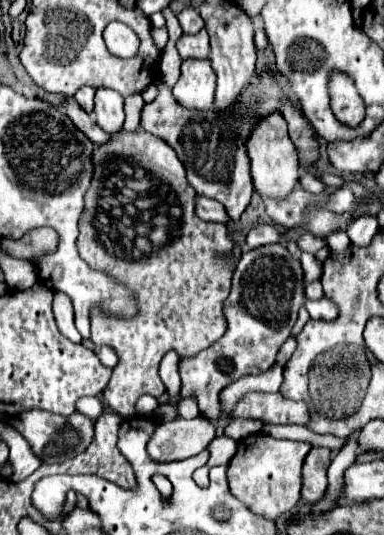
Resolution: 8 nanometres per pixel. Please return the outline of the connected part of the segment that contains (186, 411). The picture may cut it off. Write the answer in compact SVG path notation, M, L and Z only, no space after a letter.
M193 395L183 397L179 403L179 417L197 417L197 415L201 415L199 407L197 407L197 399Z

